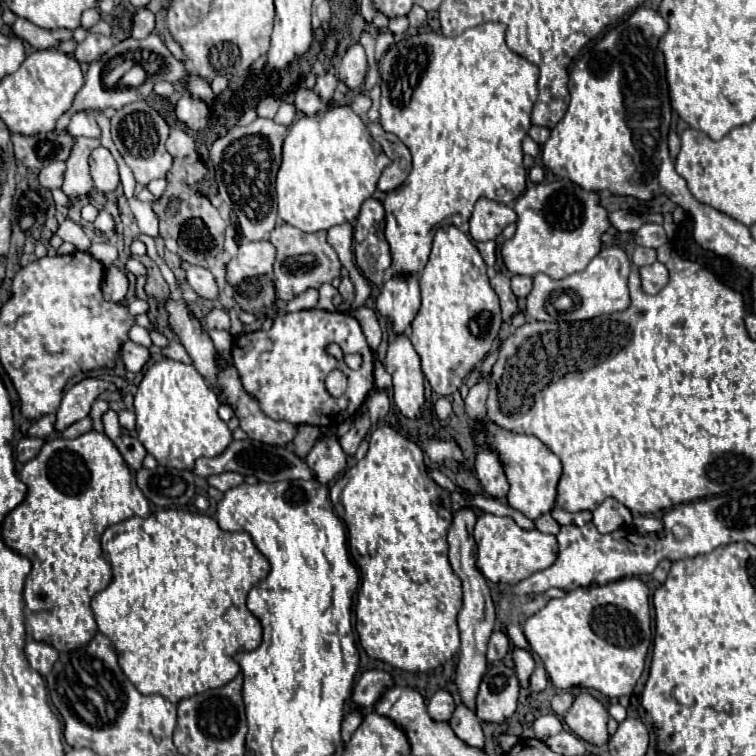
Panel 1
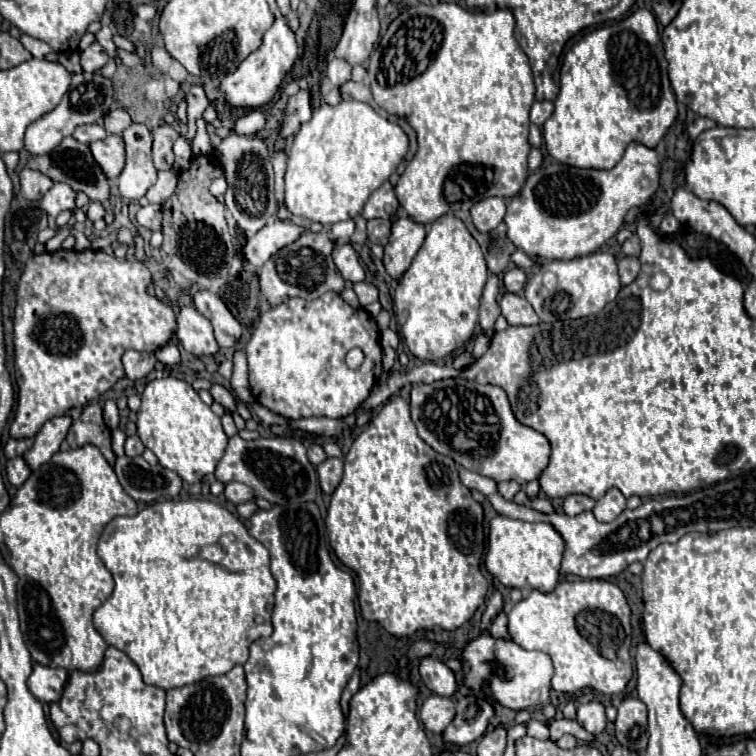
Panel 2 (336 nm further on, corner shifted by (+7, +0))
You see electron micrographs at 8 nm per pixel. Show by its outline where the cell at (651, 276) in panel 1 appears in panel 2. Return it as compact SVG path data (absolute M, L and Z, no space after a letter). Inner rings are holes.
M625 256L625 258L619 262L619 276L621 276L621 284L623 284L623 286L631 284L631 282L639 276L639 270L641 270L639 258L635 258L635 256Z

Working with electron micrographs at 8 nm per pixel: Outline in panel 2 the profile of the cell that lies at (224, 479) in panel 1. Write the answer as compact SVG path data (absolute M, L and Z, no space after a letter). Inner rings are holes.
M227 482L225 484L225 498L233 504L239 504L239 502L247 502L247 500L253 500L253 490L241 482Z

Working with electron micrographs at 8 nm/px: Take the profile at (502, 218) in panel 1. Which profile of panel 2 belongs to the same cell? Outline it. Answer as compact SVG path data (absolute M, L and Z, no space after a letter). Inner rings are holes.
M485 198L481 202L477 202L471 208L471 218L473 224L479 232L491 232L495 226L499 226L505 218L505 202L503 198Z

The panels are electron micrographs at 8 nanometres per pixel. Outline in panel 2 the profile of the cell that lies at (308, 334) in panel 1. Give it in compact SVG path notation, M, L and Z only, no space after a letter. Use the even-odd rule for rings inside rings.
M327 292L315 300L291 298L285 304L267 310L251 334L245 352L249 362L249 386L255 400L287 420L301 420L311 416L345 418L369 398L377 378L381 376L381 346L375 320L365 310L355 310L345 304L337 292ZM355 346L363 348L365 362L361 368L349 370L345 366L345 354Z

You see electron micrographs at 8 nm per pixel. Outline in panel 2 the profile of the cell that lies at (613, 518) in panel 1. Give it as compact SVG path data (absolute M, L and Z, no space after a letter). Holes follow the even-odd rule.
M611 488L601 500L597 500L593 514L599 522L613 522L623 510L625 510L625 496L617 488Z

